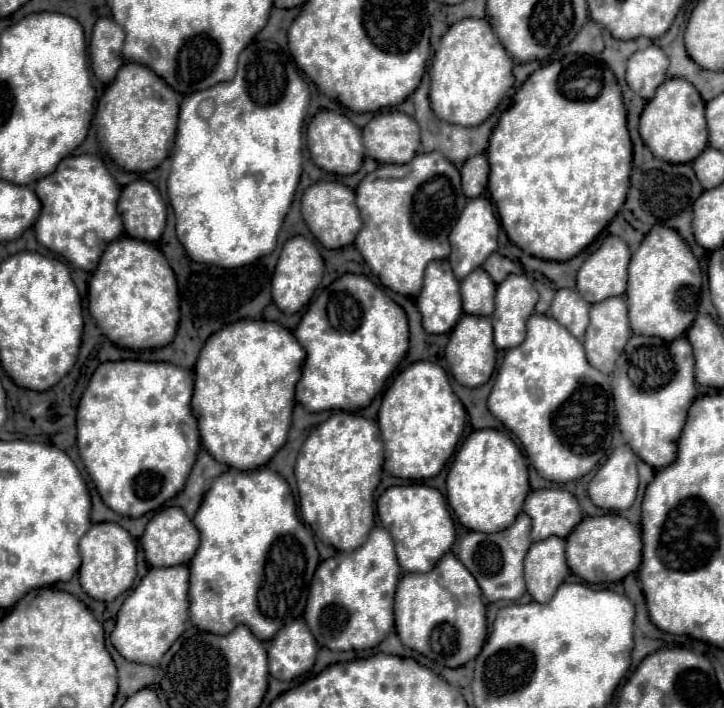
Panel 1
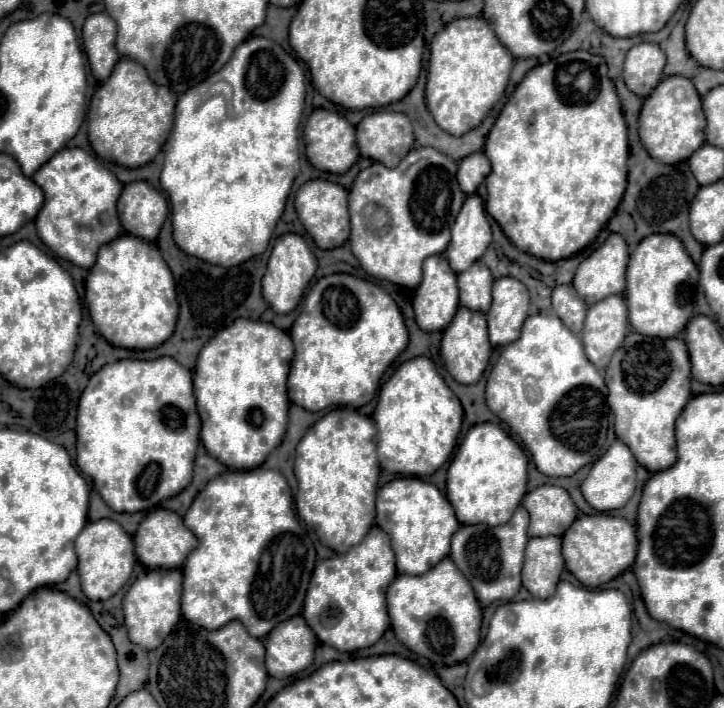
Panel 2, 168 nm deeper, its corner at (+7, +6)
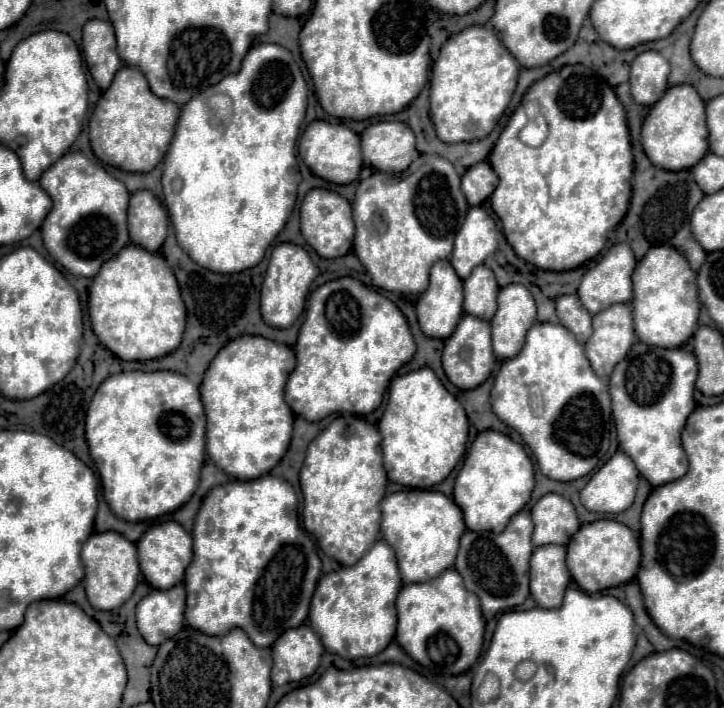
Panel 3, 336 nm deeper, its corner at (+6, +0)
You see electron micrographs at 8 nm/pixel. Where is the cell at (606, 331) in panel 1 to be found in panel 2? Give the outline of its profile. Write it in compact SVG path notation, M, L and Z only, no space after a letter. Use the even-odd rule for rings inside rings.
M609 295L591 305L581 331L581 341L589 361L597 369L605 369L617 347L621 347L627 331L629 321L623 295Z

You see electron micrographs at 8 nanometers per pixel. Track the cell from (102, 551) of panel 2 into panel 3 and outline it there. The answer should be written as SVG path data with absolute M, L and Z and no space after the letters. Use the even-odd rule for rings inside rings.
M116 531L92 533L90 539L82 545L82 563L84 563L84 589L90 605L94 609L112 611L120 607L134 591L138 569L136 545L122 537Z

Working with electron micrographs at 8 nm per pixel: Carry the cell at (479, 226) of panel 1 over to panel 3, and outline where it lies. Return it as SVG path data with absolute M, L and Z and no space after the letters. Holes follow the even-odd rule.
M470 207L456 235L450 263L460 279L466 279L474 267L482 265L498 247L496 221L482 209Z

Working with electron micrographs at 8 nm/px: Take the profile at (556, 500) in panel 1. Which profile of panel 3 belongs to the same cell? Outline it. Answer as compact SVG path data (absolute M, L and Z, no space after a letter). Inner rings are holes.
M556 493L540 497L530 513L534 521L534 533L532 533L534 547L550 543L566 545L580 527L574 505Z

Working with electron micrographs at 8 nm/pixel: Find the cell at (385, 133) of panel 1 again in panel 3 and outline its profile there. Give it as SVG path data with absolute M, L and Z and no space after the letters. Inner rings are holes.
M378 121L362 133L364 165L384 173L402 173L418 157L414 133L400 121Z

